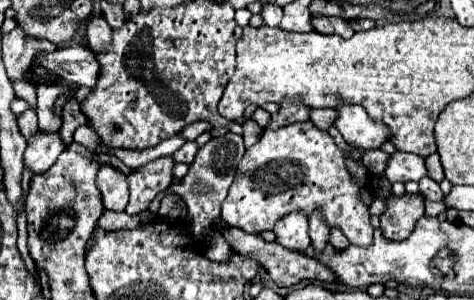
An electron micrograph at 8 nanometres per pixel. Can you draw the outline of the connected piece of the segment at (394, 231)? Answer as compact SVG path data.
M373 177L373 189L377 195L387 199L387 209L381 215L381 233L385 239L391 241L403 241L407 239L419 217L425 215L423 207L423 195L409 195L395 197L391 193L391 185L385 177Z

